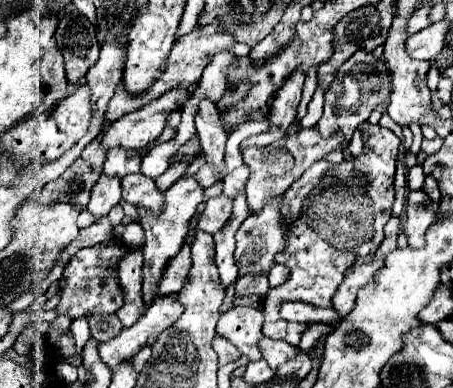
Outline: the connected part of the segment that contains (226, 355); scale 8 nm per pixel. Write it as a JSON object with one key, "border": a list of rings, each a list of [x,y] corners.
{"border":[[[216,335],[214,337],[214,349],[218,353],[218,363],[220,365],[226,365],[230,361],[236,361],[240,357],[240,351],[236,349],[236,345],[232,345],[228,339]]]}

